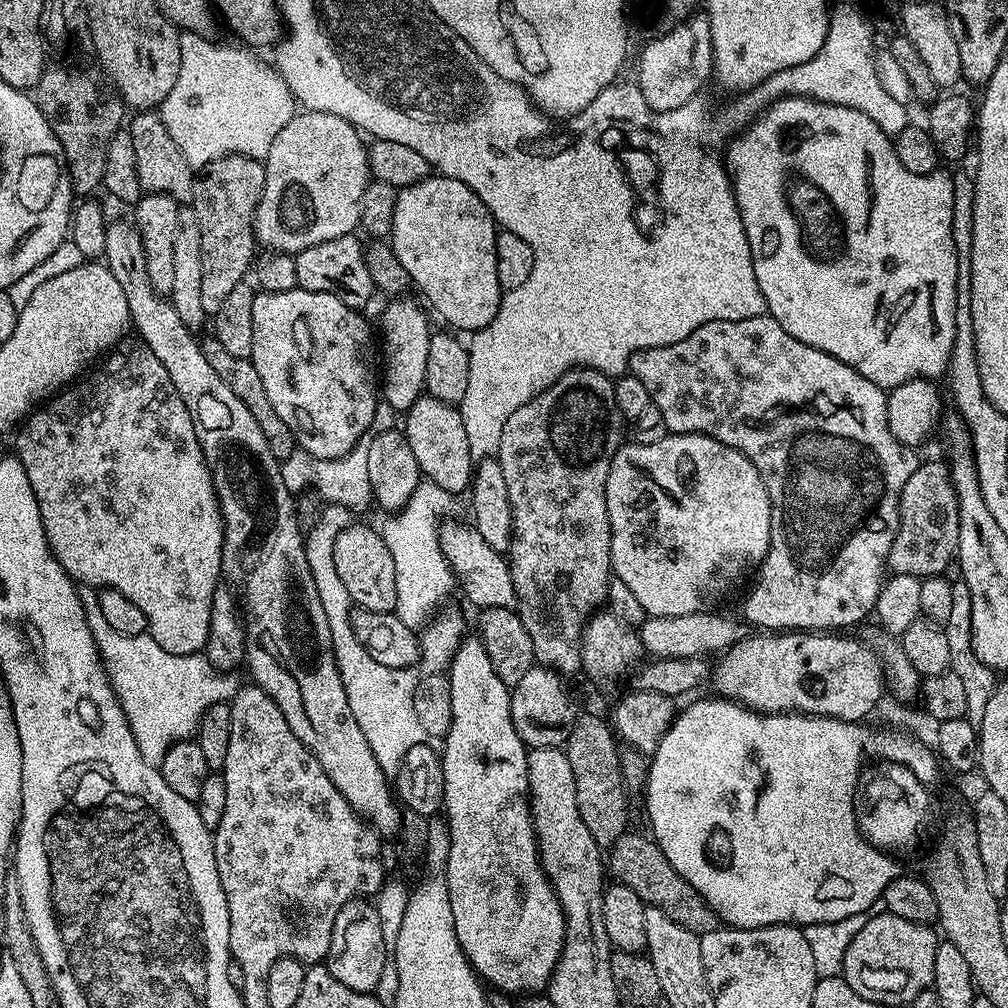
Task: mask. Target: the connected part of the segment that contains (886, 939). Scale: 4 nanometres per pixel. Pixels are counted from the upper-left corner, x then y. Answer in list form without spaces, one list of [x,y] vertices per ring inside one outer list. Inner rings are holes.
[[[881,911],[881,916],[869,915],[866,926],[854,934],[854,942],[846,949],[844,959],[843,977],[846,983],[855,990],[862,998],[870,1002],[878,1002],[881,1006],[896,1004],[903,1006],[910,1002],[910,998],[929,991],[932,988],[934,978],[934,954],[938,936],[935,931],[927,924],[919,924],[914,921],[907,921],[906,918],[896,917],[888,911]]]

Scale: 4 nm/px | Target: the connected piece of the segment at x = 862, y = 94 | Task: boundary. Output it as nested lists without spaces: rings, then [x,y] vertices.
[[[840,4],[837,8],[835,5],[828,18],[826,42],[822,42],[822,50],[818,50],[818,54],[814,54],[814,58],[810,58],[810,62],[790,66],[790,70],[778,70],[778,74],[774,74],[770,81],[773,92],[771,95],[776,98],[805,96],[808,100],[817,100],[823,104],[846,106],[850,110],[862,110],[862,114],[866,114],[866,118],[878,122],[878,126],[886,135],[895,138],[910,123],[909,109],[902,102],[890,98],[890,94],[886,94],[882,82],[878,82],[878,70],[875,68],[875,62],[872,28],[868,25],[867,18],[852,4]]]

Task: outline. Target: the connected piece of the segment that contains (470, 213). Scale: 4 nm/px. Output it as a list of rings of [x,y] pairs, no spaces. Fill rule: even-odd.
[[[433,174],[414,186],[406,186],[396,193],[394,202],[394,222],[390,243],[402,270],[410,274],[415,291],[420,291],[428,299],[427,307],[437,312],[453,329],[471,334],[490,326],[498,306],[502,289],[498,282],[498,258],[496,257],[496,234],[498,225],[486,210],[482,198],[462,182],[449,176]]]

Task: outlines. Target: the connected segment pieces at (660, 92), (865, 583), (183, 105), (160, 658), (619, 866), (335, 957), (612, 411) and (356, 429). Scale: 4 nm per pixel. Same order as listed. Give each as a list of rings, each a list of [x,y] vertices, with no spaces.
[[[693,14],[665,36],[649,41],[640,52],[640,80],[638,79],[642,98],[646,98],[646,106],[650,106],[653,112],[669,112],[697,99],[699,92],[696,91],[713,75],[714,46],[707,15]]]
[[[767,314],[745,320],[706,322],[706,326],[698,326],[694,334],[686,334],[682,342],[635,352],[630,361],[630,372],[638,378],[638,382],[642,382],[642,386],[646,386],[646,394],[650,394],[652,404],[662,410],[662,418],[666,418],[669,433],[699,434],[714,438],[750,458],[750,462],[754,462],[754,466],[760,471],[772,507],[770,546],[758,569],[760,577],[748,592],[743,619],[756,630],[848,630],[851,624],[856,624],[867,616],[871,617],[880,593],[880,585],[886,579],[890,546],[894,546],[896,532],[900,529],[902,486],[906,486],[906,481],[910,479],[910,474],[914,474],[918,463],[917,449],[898,442],[898,438],[890,434],[890,426],[886,420],[888,392],[870,382],[870,378],[862,378],[862,374],[846,366],[846,362],[838,362],[838,358],[814,346],[806,346],[806,342],[798,342],[798,338],[786,334],[780,323]]]
[[[180,32],[178,78],[174,82],[174,90],[166,94],[158,109],[166,130],[170,130],[170,138],[174,138],[178,150],[182,150],[186,162],[194,170],[204,168],[214,162],[214,158],[223,156],[249,156],[263,161],[270,154],[270,146],[274,146],[274,138],[278,138],[282,126],[286,126],[286,122],[290,122],[290,118],[298,112],[292,91],[271,63],[263,64],[256,57],[259,55],[253,54],[247,47],[231,48],[228,44],[216,42],[193,32]]]
[[[95,602],[85,603],[84,612],[88,615],[88,625],[94,634],[100,659],[104,661],[104,668],[108,671],[108,683],[120,700],[138,750],[142,750],[146,762],[159,765],[160,759],[164,757],[166,750],[170,750],[170,746],[195,737],[202,714],[210,706],[231,702],[236,696],[236,691],[242,687],[242,680],[236,677],[235,671],[216,671],[208,657],[203,654],[170,654],[170,650],[162,650],[162,646],[158,646],[158,642],[154,642],[154,638],[147,634],[118,634],[118,630],[114,630],[114,626],[110,626],[106,618],[102,618],[102,610]]]
[[[635,830],[622,833],[618,842],[607,849],[606,868],[613,881],[630,886],[630,890],[642,898],[645,906],[670,914],[670,918],[686,926],[686,930],[703,934],[722,927],[720,915],[708,905],[702,894],[698,894],[698,890],[694,890],[694,886],[690,886],[690,882],[686,882],[686,878],[682,878],[682,874],[678,874],[678,870],[674,870],[674,866],[670,866],[670,858],[662,854],[651,835],[639,836]]]
[[[364,898],[348,900],[338,918],[334,918],[334,930],[330,934],[330,950],[326,957],[326,967],[338,982],[359,992],[377,991],[384,967],[390,964],[390,944],[384,941],[384,920],[378,909]]]
[[[572,368],[569,372],[564,372],[562,378],[558,378],[558,382],[554,382],[530,402],[526,402],[526,406],[518,406],[518,410],[514,410],[514,414],[510,414],[510,418],[506,418],[506,426],[502,426],[502,438],[498,442],[498,450],[494,459],[502,466],[502,474],[506,478],[506,490],[510,494],[512,545],[508,547],[506,559],[510,566],[510,578],[514,578],[515,611],[520,614],[522,626],[526,626],[526,634],[530,634],[530,642],[534,646],[536,655],[536,664],[552,668],[561,674],[581,671],[584,625],[588,623],[588,617],[607,601],[608,583],[614,579],[610,514],[606,510],[606,478],[610,474],[610,462],[625,440],[626,421],[618,410],[618,402],[614,402],[613,377],[593,368]]]
[[[297,286],[294,290],[285,292],[257,291],[254,298],[254,346],[252,347],[251,362],[254,370],[258,370],[258,378],[262,378],[262,386],[266,389],[266,398],[270,398],[270,406],[286,426],[290,426],[292,433],[296,435],[297,445],[309,452],[314,458],[334,460],[342,458],[362,438],[364,432],[371,426],[371,420],[375,416],[375,406],[378,401],[378,348],[372,345],[374,340],[374,328],[357,309],[346,306],[334,298],[334,294],[322,294],[311,292]]]

